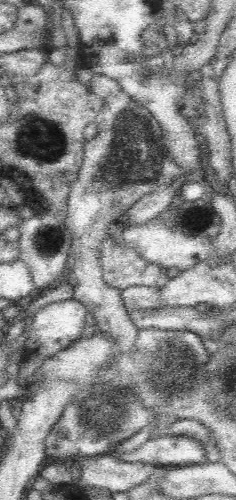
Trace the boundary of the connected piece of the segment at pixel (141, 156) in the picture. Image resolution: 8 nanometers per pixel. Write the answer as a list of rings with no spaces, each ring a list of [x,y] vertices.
[[[122,89],[103,98],[103,106],[93,122],[98,127],[97,134],[84,146],[81,168],[69,191],[64,218],[71,231],[71,253],[75,254],[70,276],[72,299],[82,302],[88,312],[93,313],[98,330],[112,336],[119,354],[125,354],[133,350],[139,328],[123,305],[122,291],[104,282],[100,246],[128,208],[146,194],[181,178],[183,169],[169,157],[157,119]]]

